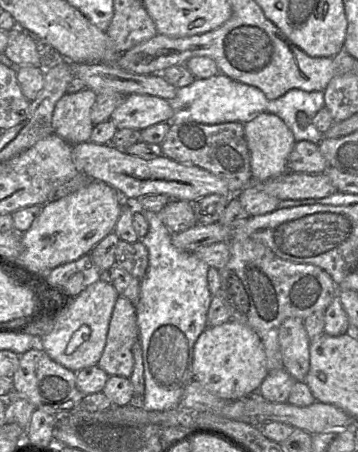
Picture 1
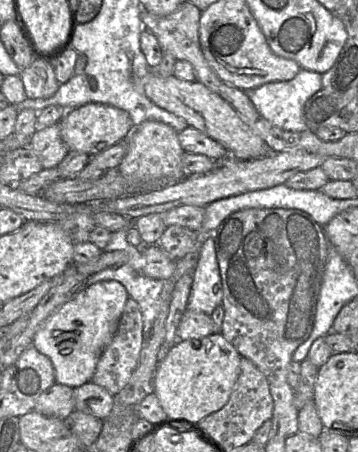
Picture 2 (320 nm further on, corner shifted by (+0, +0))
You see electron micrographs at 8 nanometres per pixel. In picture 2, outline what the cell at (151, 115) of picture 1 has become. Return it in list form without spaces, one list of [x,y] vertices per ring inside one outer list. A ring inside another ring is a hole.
[[[88,103],[68,109],[59,123],[62,140],[69,151],[78,151],[90,156],[126,139],[134,128],[126,111],[101,103]]]

